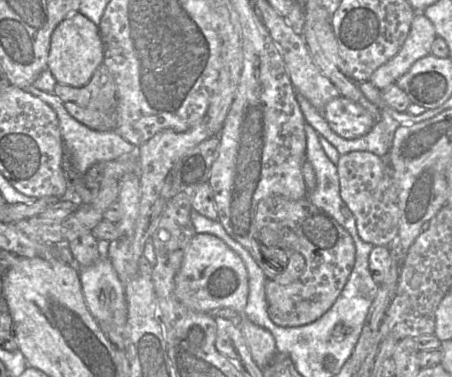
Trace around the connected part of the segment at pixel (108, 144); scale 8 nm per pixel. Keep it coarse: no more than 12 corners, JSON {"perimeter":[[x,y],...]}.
{"perimeter":[[23,89],[56,112],[64,149],[77,174],[115,160],[135,145],[117,130],[77,121],[54,93]]}

